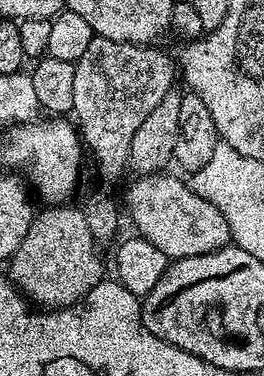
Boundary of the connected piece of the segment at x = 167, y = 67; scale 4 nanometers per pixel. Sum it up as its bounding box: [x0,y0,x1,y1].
[72,36,176,246]

